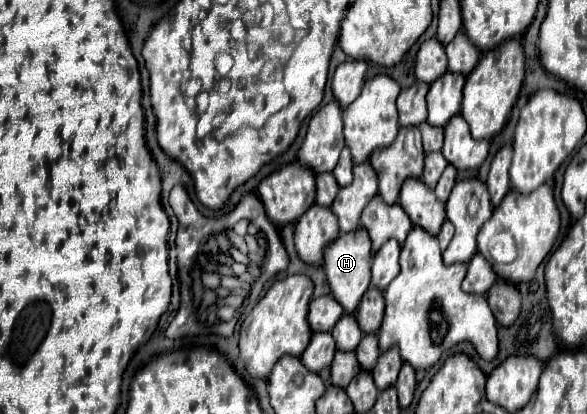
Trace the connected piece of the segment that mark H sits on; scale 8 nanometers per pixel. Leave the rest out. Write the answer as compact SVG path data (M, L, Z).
M357 228L347 234L339 234L337 240L333 240L325 252L323 252L323 272L327 276L327 282L331 286L333 296L343 306L345 312L355 312L355 308L361 302L361 296L371 284L371 240L369 232L365 228Z

